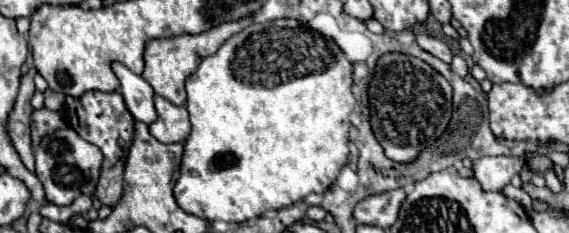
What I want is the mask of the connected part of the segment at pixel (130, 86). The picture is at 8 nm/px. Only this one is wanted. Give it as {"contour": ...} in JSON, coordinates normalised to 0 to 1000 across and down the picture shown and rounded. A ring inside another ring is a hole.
{"contour":[[[199,266],[199,309],[209,335],[209,395],[220,429],[223,472],[237,515],[265,532],[276,515],[276,481],[269,464],[269,378],[251,343],[251,326],[230,309],[213,266]]]}

